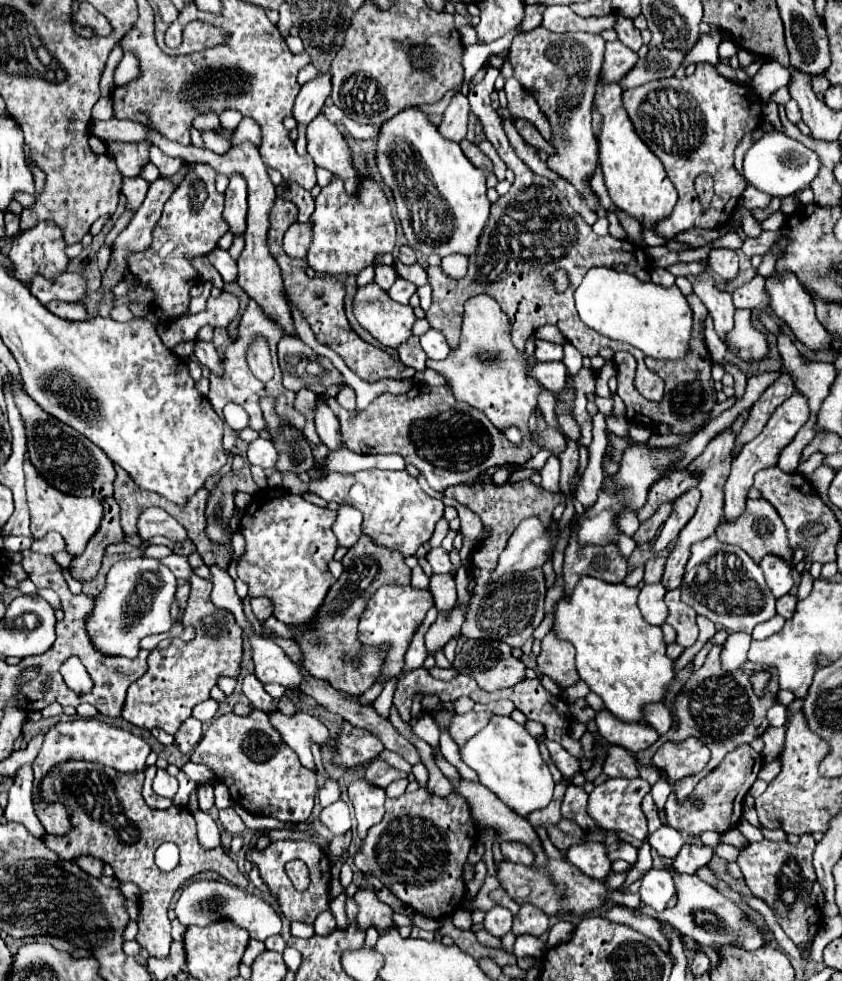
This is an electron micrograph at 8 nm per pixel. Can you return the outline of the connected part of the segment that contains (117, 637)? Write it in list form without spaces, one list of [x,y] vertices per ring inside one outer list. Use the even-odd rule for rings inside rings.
[[[126,558],[126,560],[116,562],[108,572],[106,588],[98,594],[96,608],[92,610],[92,614],[88,616],[88,622],[86,622],[92,644],[106,656],[136,658],[136,654],[140,650],[138,642],[144,636],[160,634],[160,632],[170,630],[170,624],[172,624],[172,620],[170,620],[170,604],[174,600],[174,592],[176,592],[174,574],[170,574],[170,570],[166,570],[166,566],[162,562],[158,562],[156,558]]]

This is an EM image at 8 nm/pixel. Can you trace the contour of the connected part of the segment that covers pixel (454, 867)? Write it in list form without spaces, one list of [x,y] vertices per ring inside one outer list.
[[[420,788],[386,800],[386,814],[362,840],[354,864],[362,872],[376,876],[406,906],[428,918],[442,918],[462,906],[462,898],[466,896],[462,866],[476,838],[478,832],[462,796],[448,794],[440,798]]]

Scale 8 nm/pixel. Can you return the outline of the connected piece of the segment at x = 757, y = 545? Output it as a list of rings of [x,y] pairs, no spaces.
[[[764,498],[748,500],[746,502],[746,510],[744,510],[742,518],[738,518],[738,522],[720,522],[720,526],[716,528],[716,538],[720,542],[728,542],[728,544],[740,546],[754,562],[762,560],[762,556],[766,556],[766,554],[776,554],[776,556],[780,556],[786,562],[792,560],[792,552],[788,548],[784,522],[780,520],[780,516],[774,510],[774,506],[768,500],[764,500]]]

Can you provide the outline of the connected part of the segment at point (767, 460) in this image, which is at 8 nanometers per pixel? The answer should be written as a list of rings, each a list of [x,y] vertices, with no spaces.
[[[800,392],[792,394],[786,402],[782,402],[782,406],[778,406],[774,410],[774,414],[770,416],[770,420],[766,422],[764,430],[754,438],[750,440],[742,450],[740,454],[732,460],[732,472],[728,476],[728,482],[724,486],[724,492],[726,492],[726,502],[724,502],[724,520],[734,520],[742,514],[744,510],[744,502],[746,502],[746,492],[748,488],[752,486],[752,478],[758,470],[762,468],[770,468],[770,466],[776,466],[776,460],[778,460],[778,454],[784,446],[788,446],[792,442],[792,438],[796,436],[796,432],[808,422],[810,418],[810,408],[808,408],[808,398]]]

